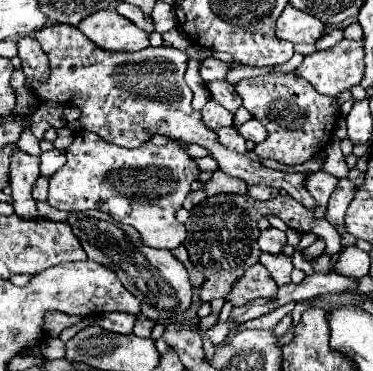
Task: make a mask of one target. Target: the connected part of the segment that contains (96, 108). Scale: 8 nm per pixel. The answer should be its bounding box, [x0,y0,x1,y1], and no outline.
[32,24,314,210]

